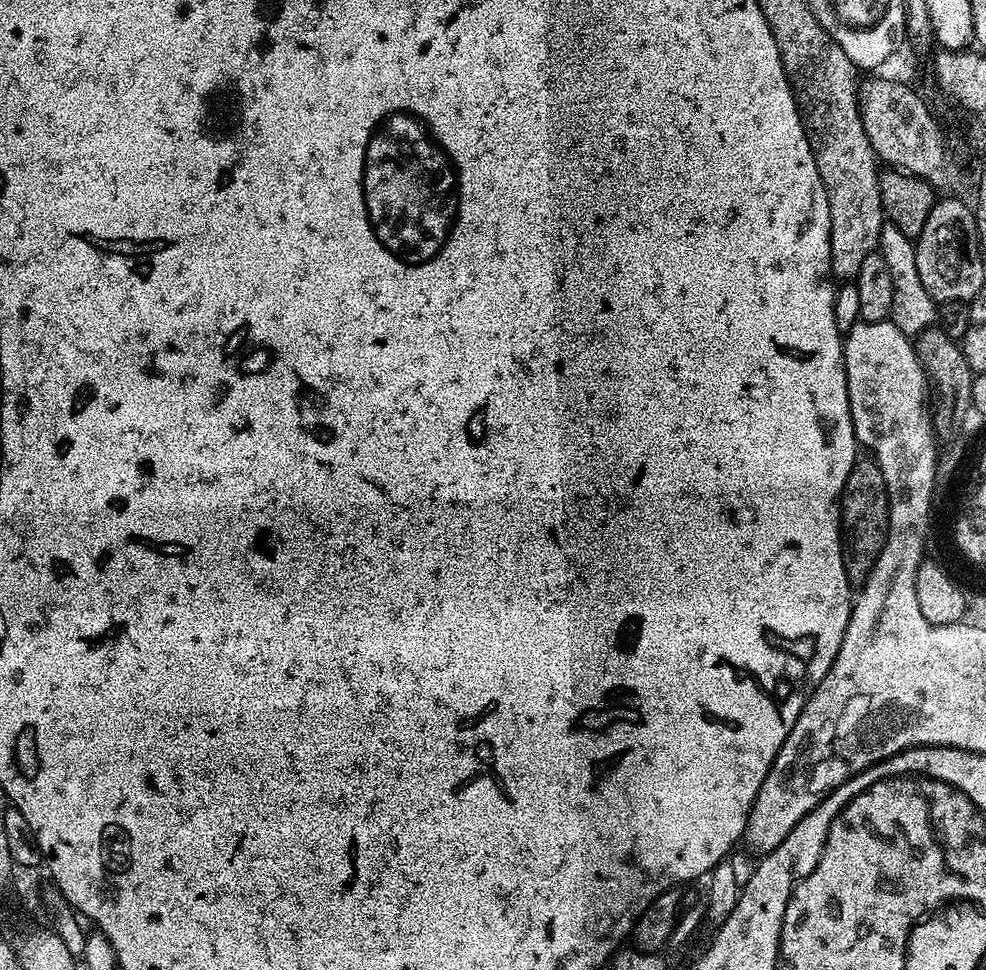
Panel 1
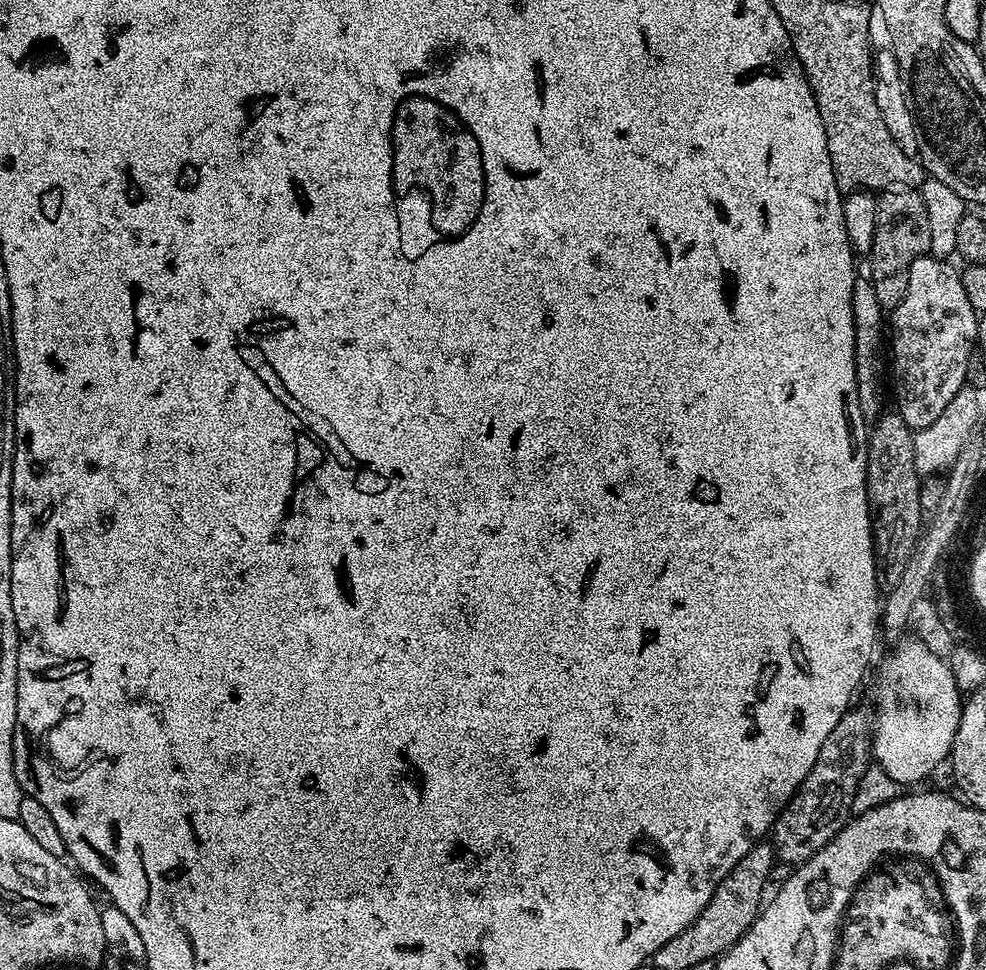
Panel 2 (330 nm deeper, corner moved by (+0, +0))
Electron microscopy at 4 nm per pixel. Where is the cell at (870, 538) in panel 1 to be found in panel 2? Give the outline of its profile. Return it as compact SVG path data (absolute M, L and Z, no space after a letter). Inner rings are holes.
M888 410L875 417L868 438L868 513L872 519L872 550L876 553L876 582L881 593L898 586L898 578L902 578L902 570L906 570L906 562L910 562L917 543L922 535L922 517L919 506L919 492L922 477L914 466L914 432L906 426L899 411Z

